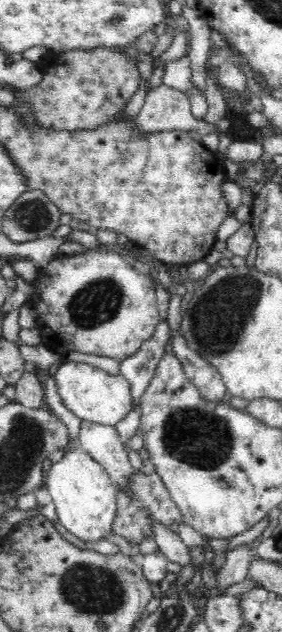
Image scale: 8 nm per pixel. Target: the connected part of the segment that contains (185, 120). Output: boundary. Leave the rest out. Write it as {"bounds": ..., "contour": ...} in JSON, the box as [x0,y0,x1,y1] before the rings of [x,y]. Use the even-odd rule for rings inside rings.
{"bounds":[135,82,218,136],"contour":[[[164,82],[146,92],[144,104],[135,118],[139,133],[170,130],[195,130],[202,136],[218,130],[211,123],[199,121],[191,115],[189,96]]]}

